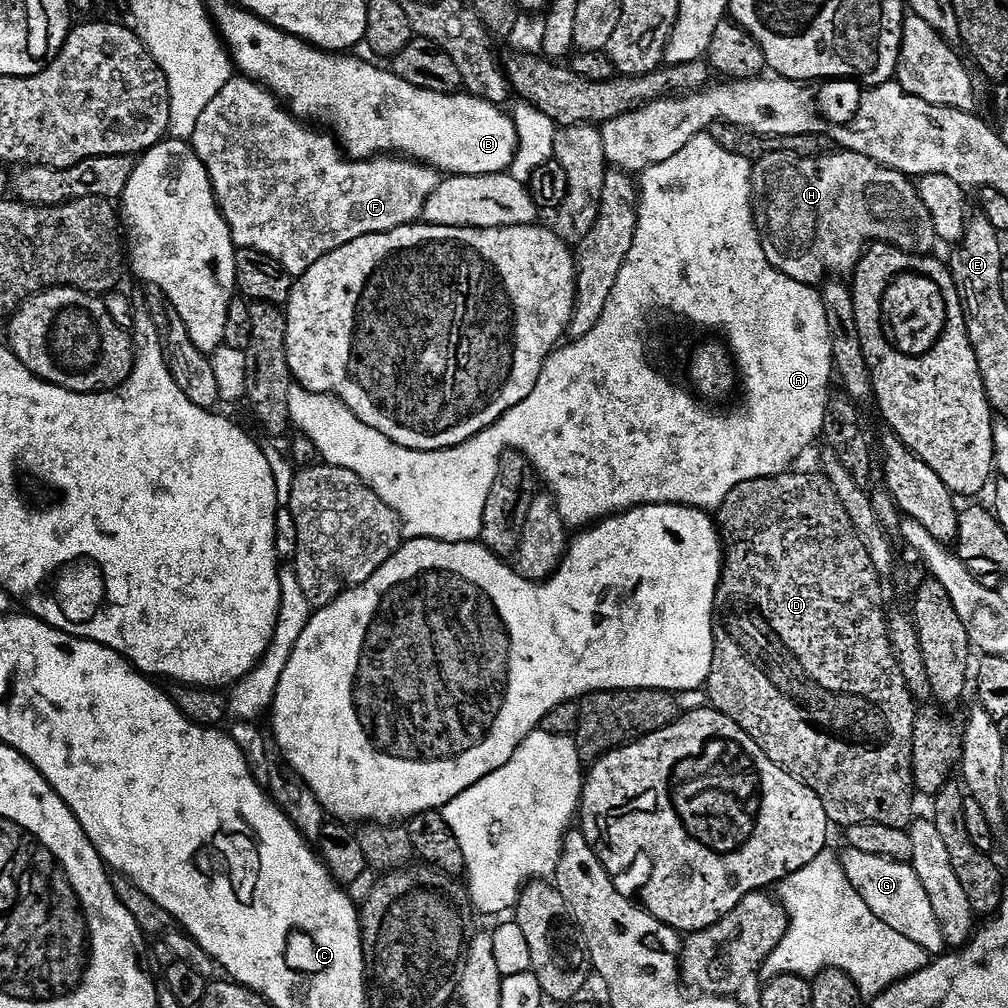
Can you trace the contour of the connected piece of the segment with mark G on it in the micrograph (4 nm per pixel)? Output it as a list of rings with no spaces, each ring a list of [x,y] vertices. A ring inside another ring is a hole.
[[[848,846],[845,852],[839,853],[840,865],[850,878],[850,886],[858,890],[862,902],[874,910],[890,930],[898,930],[926,950],[929,957],[945,955],[946,945],[942,938],[942,926],[938,926],[938,917],[934,915],[934,906],[930,906],[930,898],[926,894],[922,882],[918,882],[918,874],[912,869],[911,863],[892,861],[890,858],[879,857],[878,854],[863,853],[854,846]]]

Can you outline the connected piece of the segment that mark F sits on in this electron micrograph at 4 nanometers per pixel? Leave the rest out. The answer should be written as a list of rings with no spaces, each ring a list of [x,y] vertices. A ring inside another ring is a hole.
[[[234,78],[218,90],[218,98],[202,110],[202,118],[198,118],[198,130],[194,130],[190,141],[192,148],[198,154],[202,166],[206,166],[206,174],[212,183],[212,192],[216,196],[216,205],[219,206],[221,214],[226,218],[230,226],[232,242],[237,249],[249,248],[258,250],[270,258],[277,260],[287,272],[294,278],[303,276],[318,258],[338,250],[338,246],[346,246],[354,242],[354,238],[362,238],[366,234],[378,234],[379,232],[389,232],[398,226],[417,223],[424,215],[426,198],[434,194],[436,187],[440,185],[442,176],[435,168],[428,167],[423,162],[417,162],[411,158],[397,158],[392,154],[381,154],[371,160],[353,160],[342,151],[339,143],[331,135],[319,136],[316,132],[311,132],[297,117],[293,116],[281,101],[277,100],[263,84],[257,84],[254,80],[247,78]]]

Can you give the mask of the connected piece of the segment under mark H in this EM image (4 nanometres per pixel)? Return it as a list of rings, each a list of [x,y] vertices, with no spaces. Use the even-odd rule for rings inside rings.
[[[773,150],[765,151],[763,155],[764,154],[765,156],[762,157],[760,161],[757,159],[752,165],[752,211],[756,218],[756,229],[760,235],[762,250],[766,250],[766,258],[768,261],[782,274],[794,278],[794,282],[802,282],[803,284],[811,284],[813,286],[819,285],[826,276],[824,275],[824,268],[826,271],[832,272],[828,274],[842,274],[838,272],[851,274],[855,272],[856,263],[858,263],[860,257],[864,255],[865,248],[877,242],[892,244],[896,248],[901,248],[907,252],[917,254],[931,253],[933,251],[932,247],[937,247],[938,241],[936,231],[934,230],[934,222],[922,202],[919,187],[917,187],[909,177],[894,171],[893,168],[882,166],[868,157],[863,157],[862,154],[843,150],[836,150],[831,154],[823,154],[816,157],[798,157],[792,153],[778,153]]]

